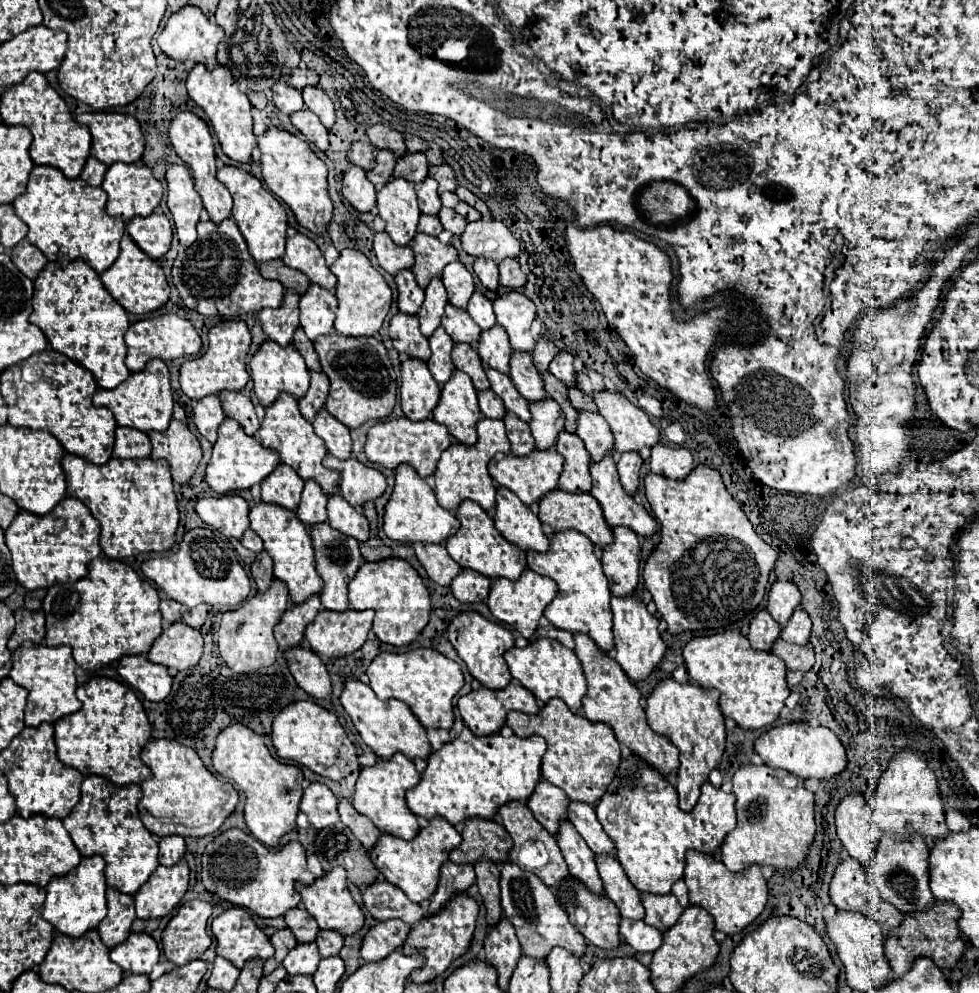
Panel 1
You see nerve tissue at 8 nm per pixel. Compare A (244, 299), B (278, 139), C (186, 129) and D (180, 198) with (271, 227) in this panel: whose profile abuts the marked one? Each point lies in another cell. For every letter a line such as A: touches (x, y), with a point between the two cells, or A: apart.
A: touches (244, 240)
B: touches (270, 191)
C: touches (228, 191)
D: apart

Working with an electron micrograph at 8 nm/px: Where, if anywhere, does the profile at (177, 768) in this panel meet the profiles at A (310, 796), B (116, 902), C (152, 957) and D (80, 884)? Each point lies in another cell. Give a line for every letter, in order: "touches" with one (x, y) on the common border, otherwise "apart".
A: apart
B: apart
C: apart
D: apart

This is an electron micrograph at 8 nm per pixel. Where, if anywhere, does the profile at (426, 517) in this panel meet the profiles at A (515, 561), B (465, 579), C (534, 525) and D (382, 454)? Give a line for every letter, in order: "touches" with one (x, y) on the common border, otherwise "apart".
A: touches (458, 528)
B: apart
C: apart
D: touches (413, 468)

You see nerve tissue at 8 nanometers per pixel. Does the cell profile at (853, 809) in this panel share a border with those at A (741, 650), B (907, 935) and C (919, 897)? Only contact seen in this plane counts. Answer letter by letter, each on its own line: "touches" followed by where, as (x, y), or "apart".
A: apart
B: apart
C: touches (875, 851)

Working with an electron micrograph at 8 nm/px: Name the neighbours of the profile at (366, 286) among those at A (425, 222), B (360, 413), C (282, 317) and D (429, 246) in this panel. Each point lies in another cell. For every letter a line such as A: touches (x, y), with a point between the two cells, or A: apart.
A: apart
B: touches (354, 337)
C: apart
D: apart

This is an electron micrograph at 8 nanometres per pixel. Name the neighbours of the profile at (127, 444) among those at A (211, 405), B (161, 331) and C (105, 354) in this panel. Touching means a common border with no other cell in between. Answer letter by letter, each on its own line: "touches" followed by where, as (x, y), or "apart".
A: apart
B: apart
C: apart

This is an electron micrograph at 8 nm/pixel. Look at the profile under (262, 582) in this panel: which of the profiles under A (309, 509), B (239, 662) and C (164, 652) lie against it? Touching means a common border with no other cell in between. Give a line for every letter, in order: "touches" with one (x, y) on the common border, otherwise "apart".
A: apart
B: touches (268, 588)
C: apart

